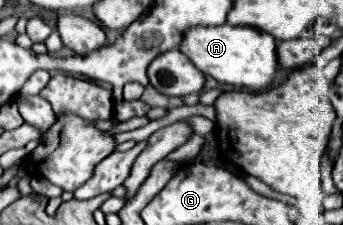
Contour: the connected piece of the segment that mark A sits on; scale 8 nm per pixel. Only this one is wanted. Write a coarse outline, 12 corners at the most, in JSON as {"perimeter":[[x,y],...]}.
{"perimeter":[[196,27],[178,49],[206,77],[250,91],[274,85],[264,31]]}

